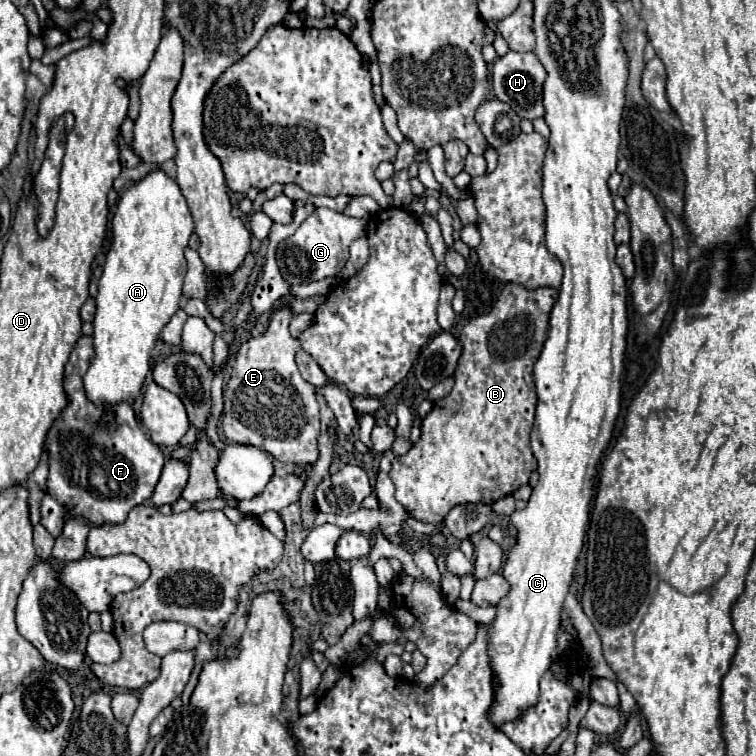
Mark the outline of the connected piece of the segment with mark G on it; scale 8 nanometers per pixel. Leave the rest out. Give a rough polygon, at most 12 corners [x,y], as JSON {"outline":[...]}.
{"outline":[[317,207],[277,247],[291,285],[341,273],[365,219]]}

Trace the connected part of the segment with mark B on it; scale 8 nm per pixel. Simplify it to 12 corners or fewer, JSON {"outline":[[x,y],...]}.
{"outline":[[507,283],[389,477],[437,527],[537,469],[533,365],[557,289]]}

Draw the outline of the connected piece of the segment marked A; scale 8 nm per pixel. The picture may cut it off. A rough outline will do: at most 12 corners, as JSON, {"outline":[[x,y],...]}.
{"outline":[[157,167],[121,195],[87,397],[135,399],[179,309],[193,215]]}

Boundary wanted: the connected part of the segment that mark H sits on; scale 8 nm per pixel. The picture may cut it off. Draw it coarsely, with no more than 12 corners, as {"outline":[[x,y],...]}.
{"outline":[[535,53],[499,57],[493,93],[521,119],[543,117],[547,71]]}

